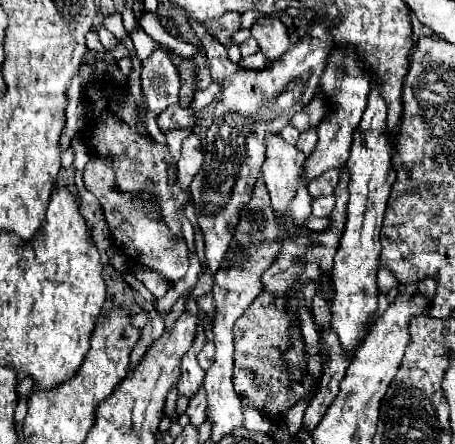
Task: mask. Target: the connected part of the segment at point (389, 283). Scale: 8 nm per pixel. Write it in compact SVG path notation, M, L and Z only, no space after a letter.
M381 268L377 274L377 284L379 284L379 292L387 294L390 289L397 286L398 282L389 268Z

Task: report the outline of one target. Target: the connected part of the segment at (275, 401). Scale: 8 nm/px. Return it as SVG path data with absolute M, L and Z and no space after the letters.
M273 298L273 304L257 304L257 300L251 304L251 310L245 310L245 314L235 322L235 374L233 384L237 394L243 402L253 404L257 410L261 410L267 418L279 418L285 414L287 408L291 408L313 390L315 380L307 376L305 382L298 382L289 388L289 372L283 362L283 352L287 350L287 324L289 316L285 312L285 298Z

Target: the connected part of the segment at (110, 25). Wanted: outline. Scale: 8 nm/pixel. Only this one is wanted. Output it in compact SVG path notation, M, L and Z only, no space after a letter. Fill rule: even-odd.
M111 14L111 16L107 16L105 22L103 22L103 26L105 26L109 32L113 32L117 40L125 40L125 38L129 36L129 32L125 30L125 26L123 26L119 14Z

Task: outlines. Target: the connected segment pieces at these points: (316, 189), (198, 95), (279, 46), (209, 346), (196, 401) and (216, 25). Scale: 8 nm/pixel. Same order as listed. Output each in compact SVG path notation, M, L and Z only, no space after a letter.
M327 170L325 174L321 174L321 178L309 180L307 190L309 190L309 194L311 194L313 198L317 198L317 196L327 196L327 194L333 194L337 182L339 182L339 170Z
M213 82L211 84L211 88L207 86L205 90L197 90L195 92L195 98L193 98L193 102L191 102L191 108L193 108L193 112L199 112L201 108L205 108L205 106L209 106L213 100L217 100L219 98L219 86Z
M260 17L251 26L251 36L259 42L261 52L269 60L281 58L289 48L289 34L280 18Z
M207 342L203 346L203 350L197 354L197 360L199 360L199 364L201 364L203 370L207 370L213 364L213 352L215 352L215 344L213 342Z
M201 386L201 390L197 390L197 394L189 400L189 408L187 408L187 414L189 414L189 420L193 426L201 426L205 422L205 388Z
M225 14L221 16L219 20L211 20L205 24L209 28L211 34L217 36L217 40L223 44L223 46L231 46L231 36L233 32L237 32L241 28L239 24L239 14Z

